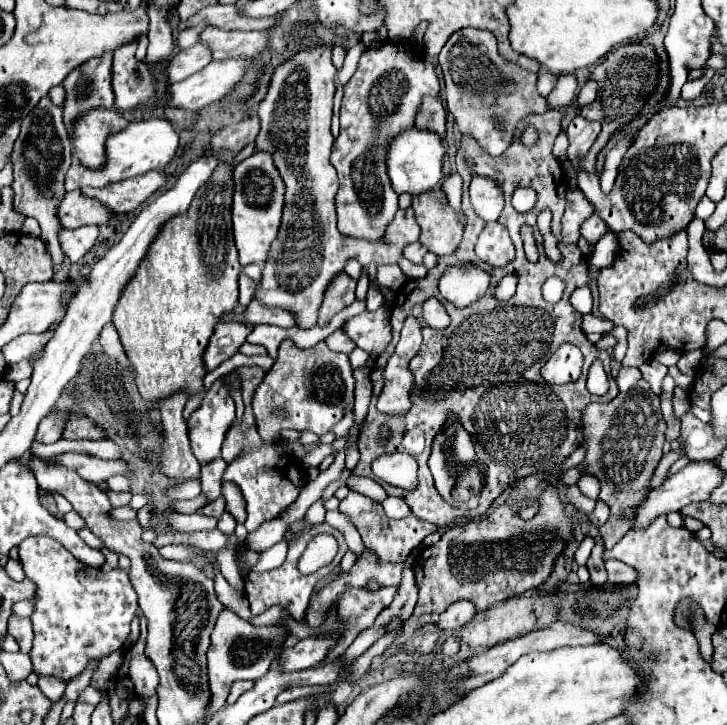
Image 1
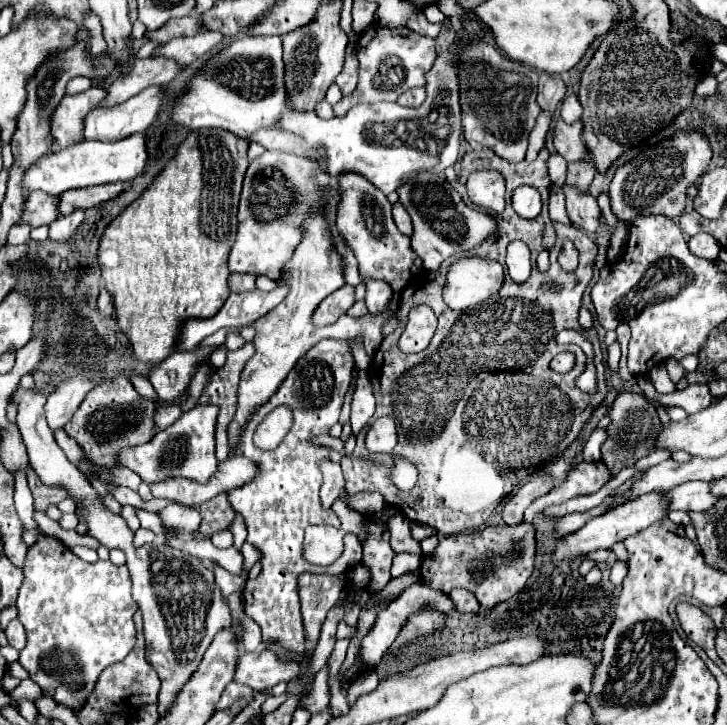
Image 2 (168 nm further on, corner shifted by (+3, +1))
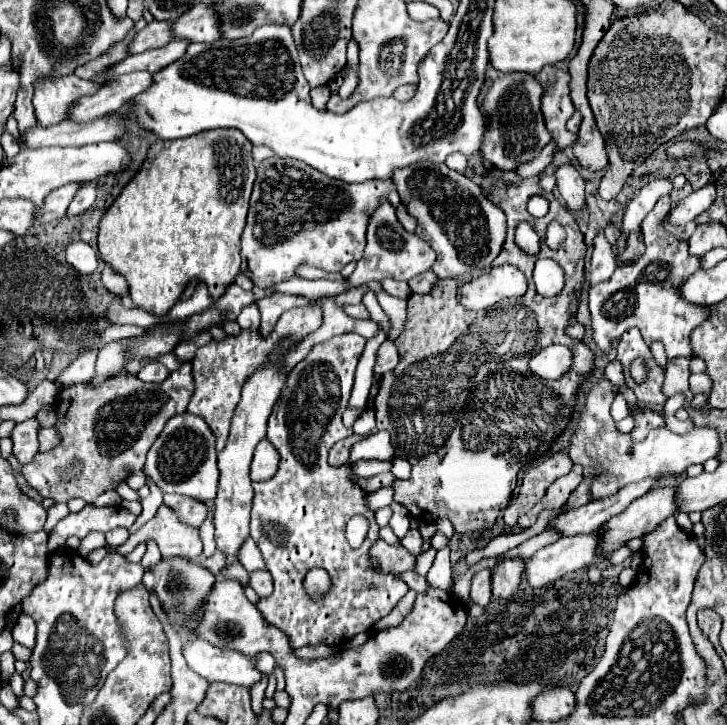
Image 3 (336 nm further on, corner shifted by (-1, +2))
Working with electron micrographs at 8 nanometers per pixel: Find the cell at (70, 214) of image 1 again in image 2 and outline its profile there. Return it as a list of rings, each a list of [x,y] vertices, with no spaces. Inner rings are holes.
[[[33,191],[25,195],[25,209],[21,213],[19,223],[39,227],[39,225],[51,225],[59,217],[59,211],[55,211],[55,197],[43,195],[41,191]]]

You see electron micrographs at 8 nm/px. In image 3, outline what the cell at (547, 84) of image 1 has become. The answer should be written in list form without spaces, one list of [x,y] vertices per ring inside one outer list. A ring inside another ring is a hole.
[[[545,66],[535,78],[545,88],[545,94],[541,98],[541,110],[545,116],[545,126],[553,136],[557,148],[565,150],[575,146],[577,134],[569,132],[565,126],[569,116],[575,112],[569,98],[569,72],[561,66]]]

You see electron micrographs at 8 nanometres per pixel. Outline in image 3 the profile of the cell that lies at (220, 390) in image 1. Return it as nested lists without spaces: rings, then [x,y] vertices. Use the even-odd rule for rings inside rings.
[[[185,412],[173,416],[151,450],[147,452],[145,468],[143,472],[147,478],[161,490],[161,492],[171,492],[171,494],[181,494],[189,498],[197,498],[203,502],[213,502],[217,494],[217,452],[215,452],[215,436],[207,422],[199,418],[197,414]]]

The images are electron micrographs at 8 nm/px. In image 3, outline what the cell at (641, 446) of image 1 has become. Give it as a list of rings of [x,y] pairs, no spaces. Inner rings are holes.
[[[649,406],[639,408],[631,416],[635,420],[635,428],[631,430],[631,438],[635,438],[635,440],[643,440],[649,434],[649,430],[659,428],[659,426],[665,426],[663,416],[659,412],[655,412],[653,408],[649,408]]]

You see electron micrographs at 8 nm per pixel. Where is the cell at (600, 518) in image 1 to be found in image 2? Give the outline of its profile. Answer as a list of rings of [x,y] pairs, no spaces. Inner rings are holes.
[[[607,499],[603,501],[603,505],[587,511],[587,513],[571,513],[571,515],[559,519],[559,521],[555,523],[555,533],[557,533],[557,535],[567,535],[567,533],[573,533],[573,531],[581,529],[587,521],[591,521],[593,517],[605,513],[605,507],[607,507]]]

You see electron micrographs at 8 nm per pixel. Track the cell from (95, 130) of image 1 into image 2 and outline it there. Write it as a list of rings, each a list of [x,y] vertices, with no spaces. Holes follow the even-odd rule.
[[[91,87],[77,95],[63,95],[51,115],[51,135],[59,147],[69,147],[83,141],[83,115],[95,109],[105,99],[105,95],[107,91],[101,87]]]

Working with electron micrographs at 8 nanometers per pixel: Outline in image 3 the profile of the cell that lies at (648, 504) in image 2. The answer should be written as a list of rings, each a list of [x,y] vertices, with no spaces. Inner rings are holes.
[[[601,532],[559,538],[525,562],[525,578],[533,588],[543,588],[565,574],[589,568],[597,558],[599,542],[603,542]]]

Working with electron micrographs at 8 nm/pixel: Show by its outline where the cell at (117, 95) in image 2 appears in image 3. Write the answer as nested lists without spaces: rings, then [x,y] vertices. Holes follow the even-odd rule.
[[[131,72],[125,76],[117,76],[115,80],[101,86],[97,94],[79,98],[77,104],[71,108],[71,120],[89,122],[89,120],[105,116],[109,112],[117,112],[135,94],[141,94],[143,90],[147,90],[147,86],[151,82],[153,82],[151,72]]]

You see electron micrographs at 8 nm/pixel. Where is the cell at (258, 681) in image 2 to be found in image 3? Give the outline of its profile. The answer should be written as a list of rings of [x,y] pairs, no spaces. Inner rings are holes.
[[[195,640],[183,646],[183,656],[191,670],[209,682],[227,682],[251,688],[263,678],[249,656],[235,650],[219,650],[209,642]]]

